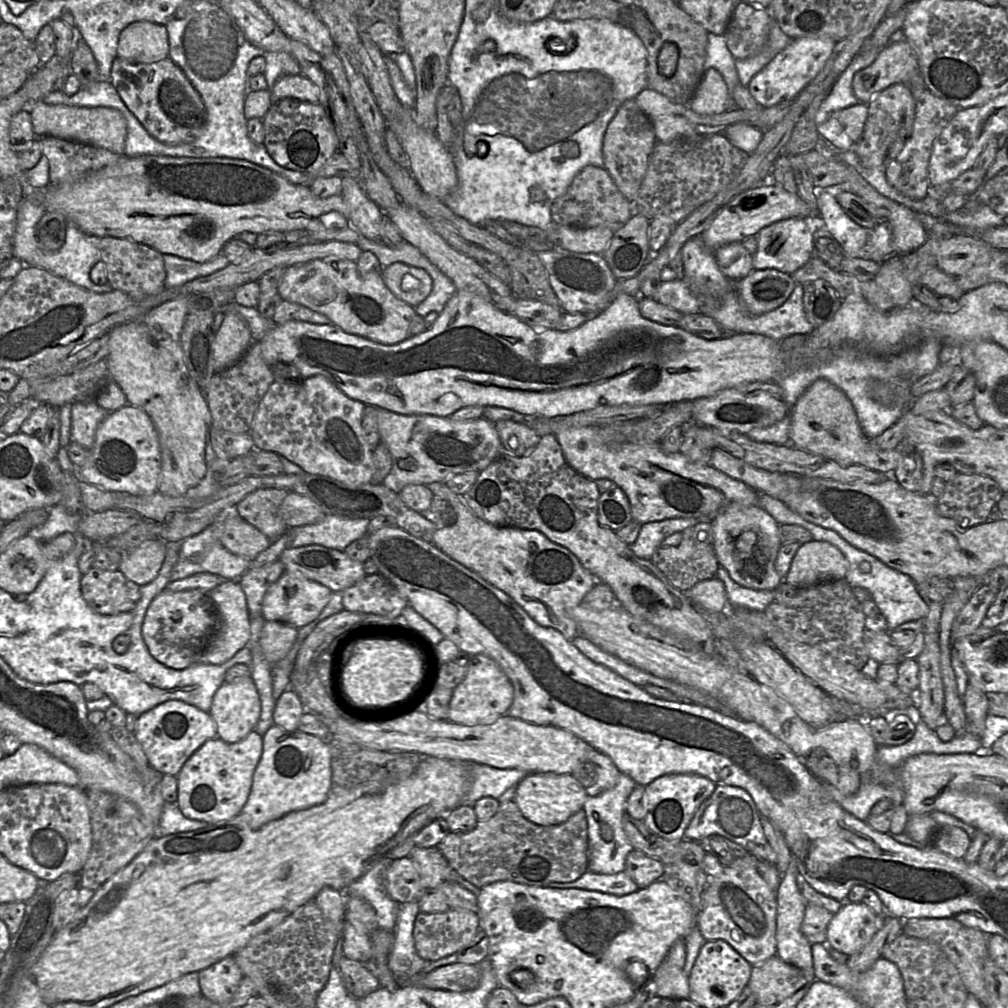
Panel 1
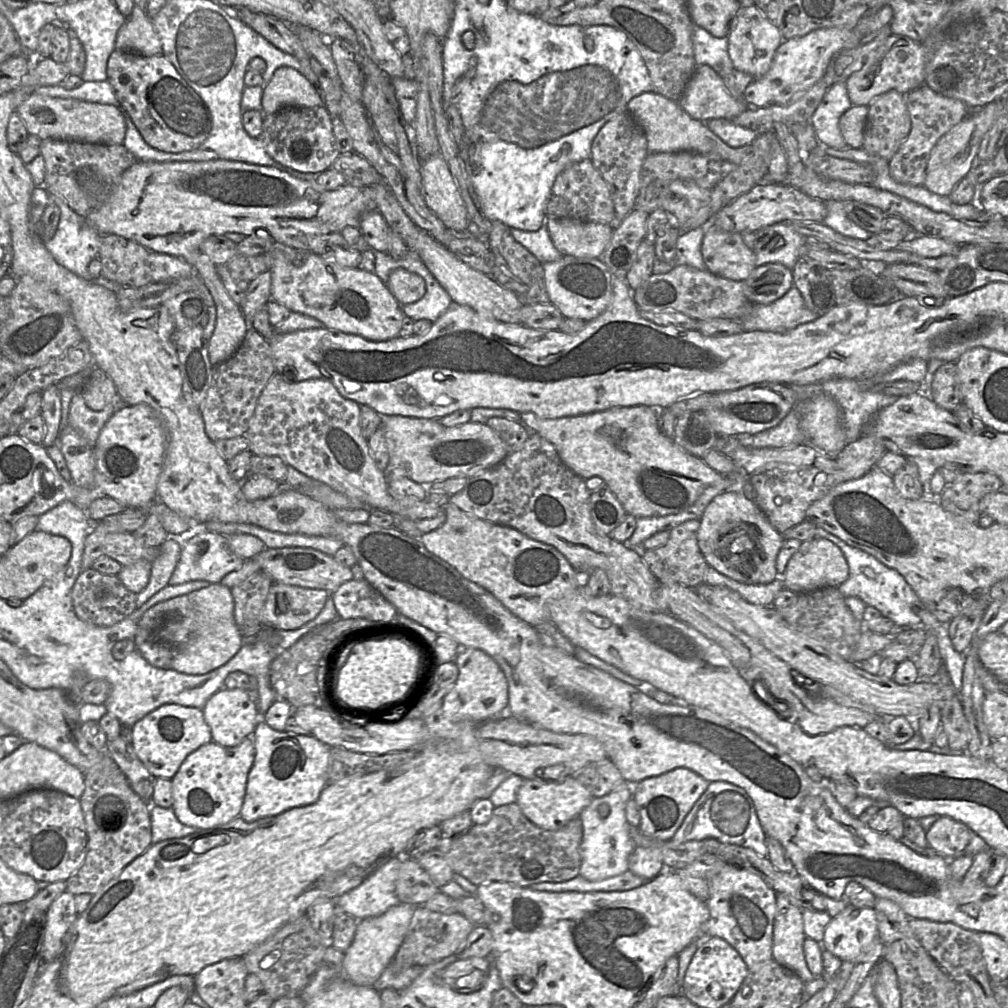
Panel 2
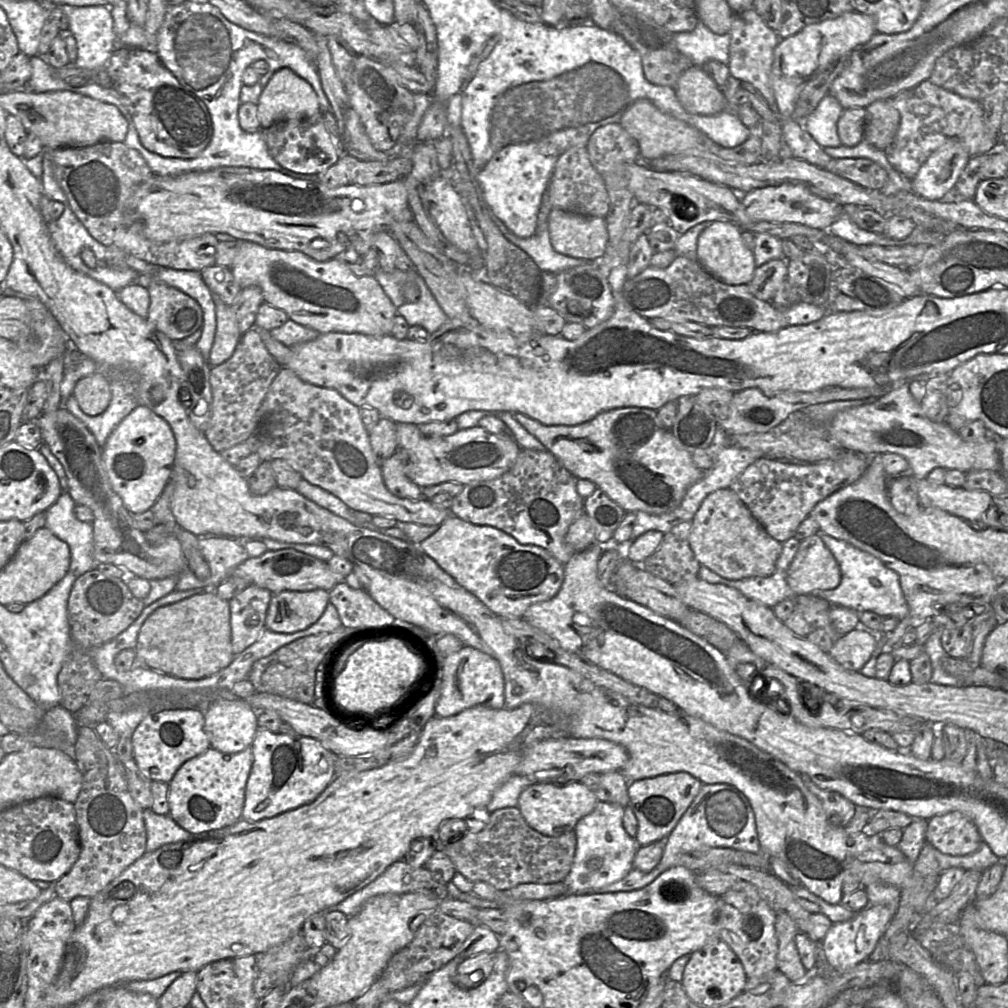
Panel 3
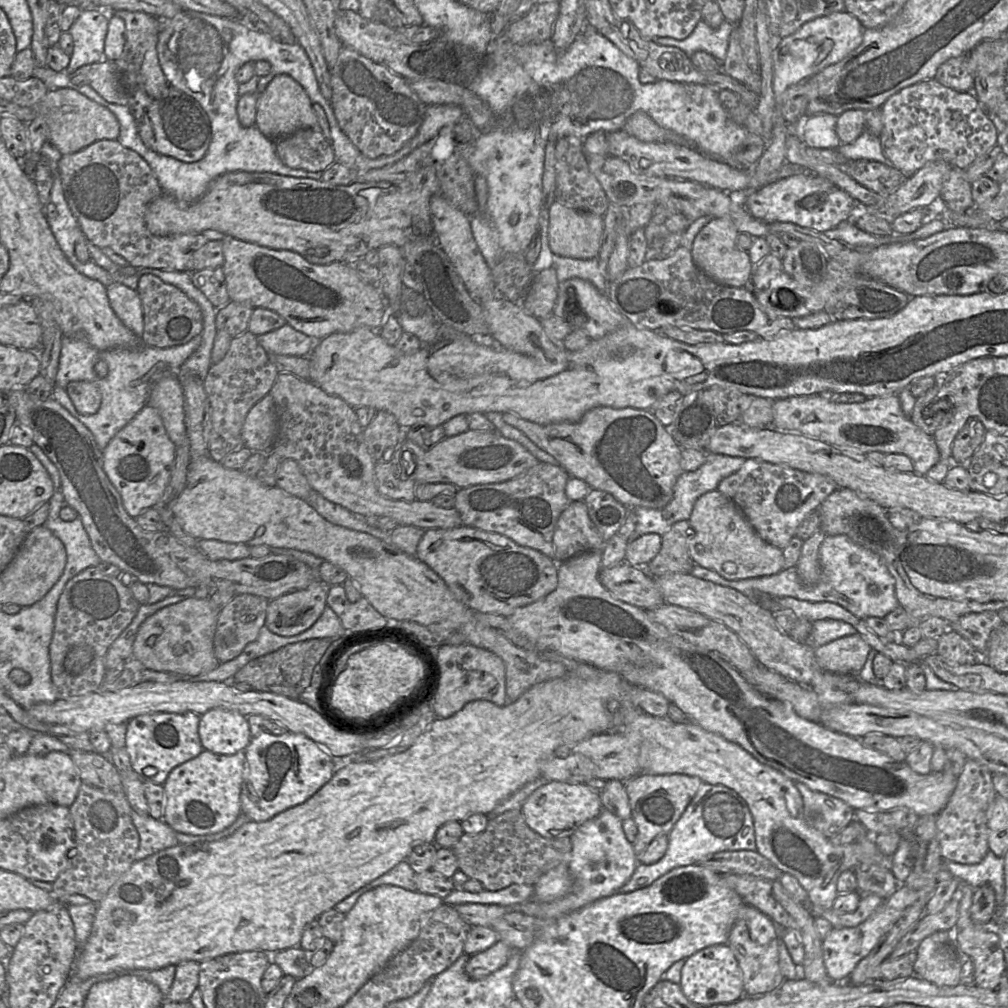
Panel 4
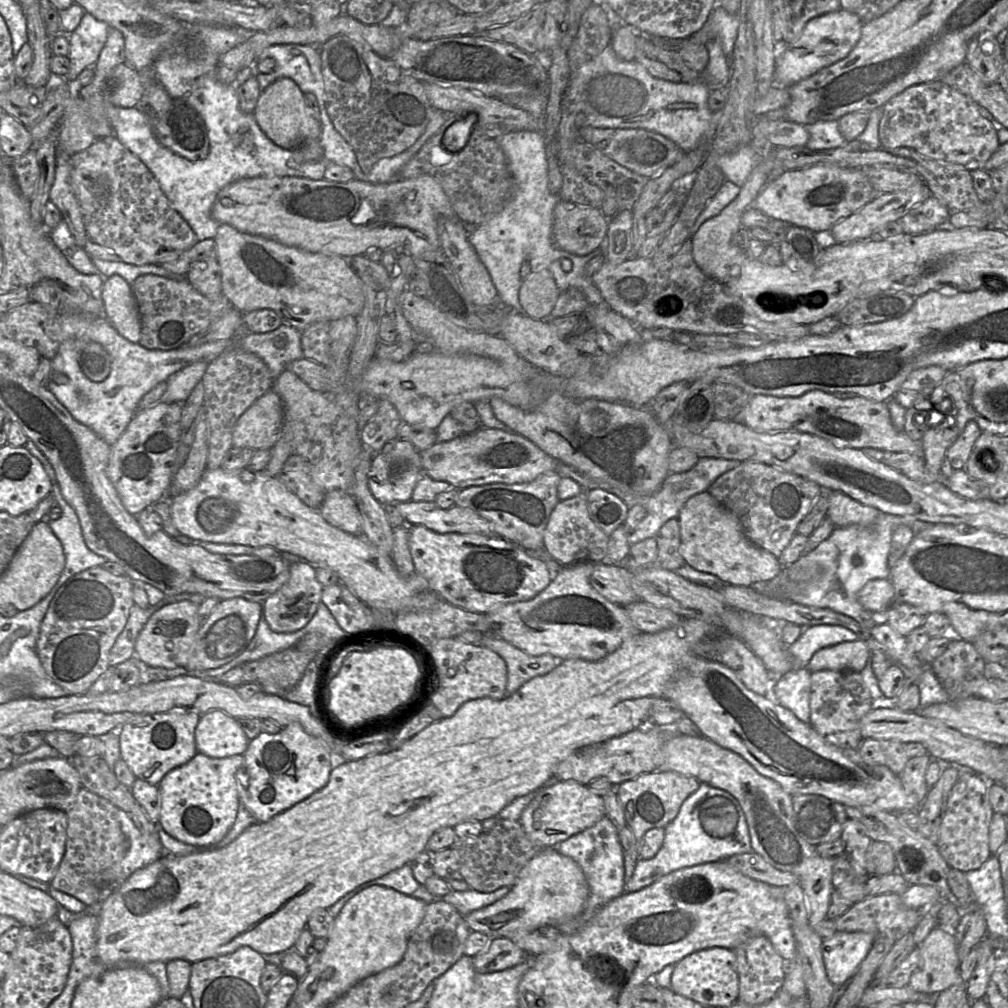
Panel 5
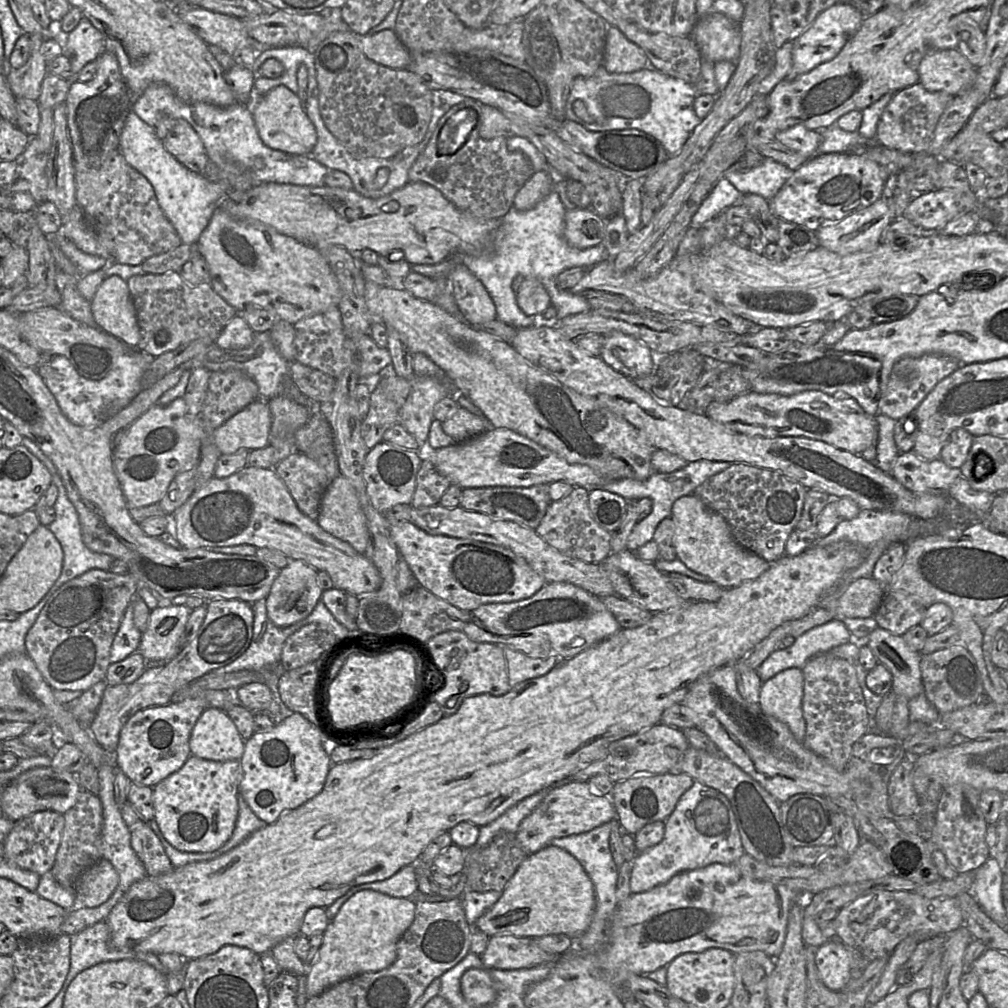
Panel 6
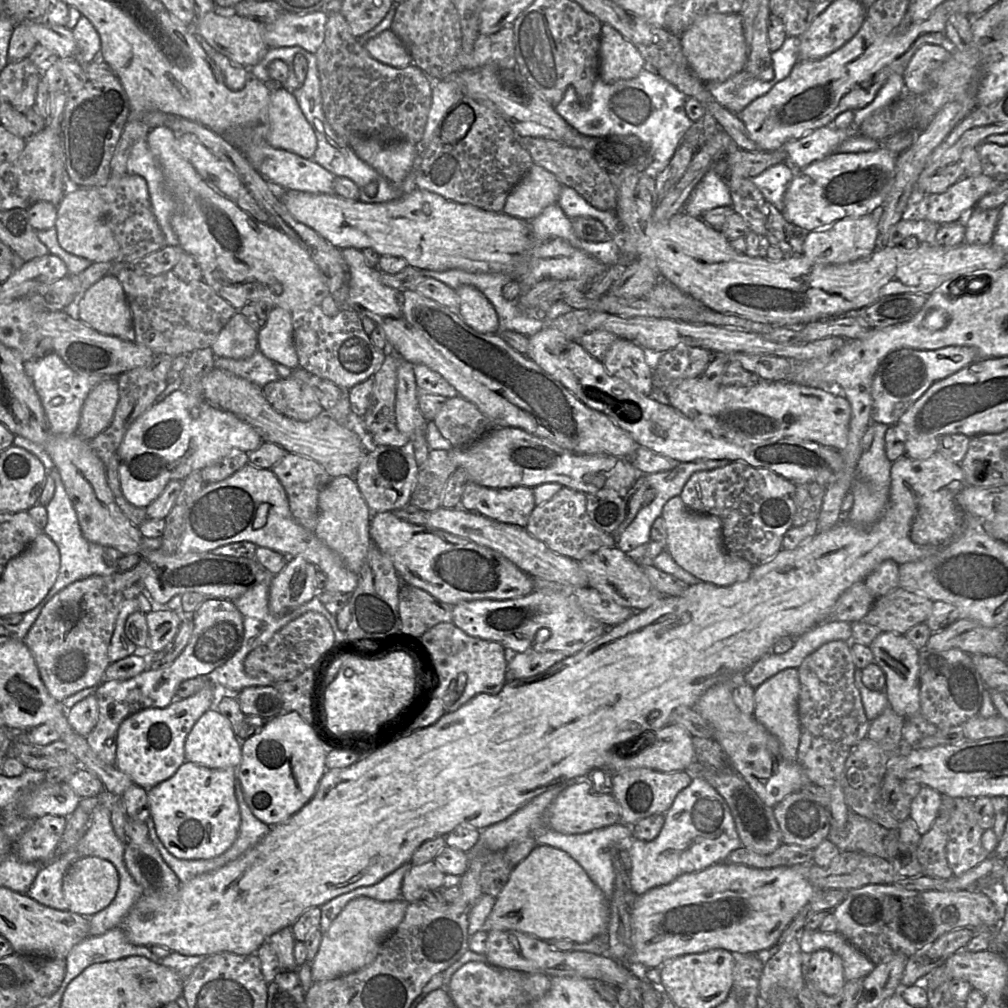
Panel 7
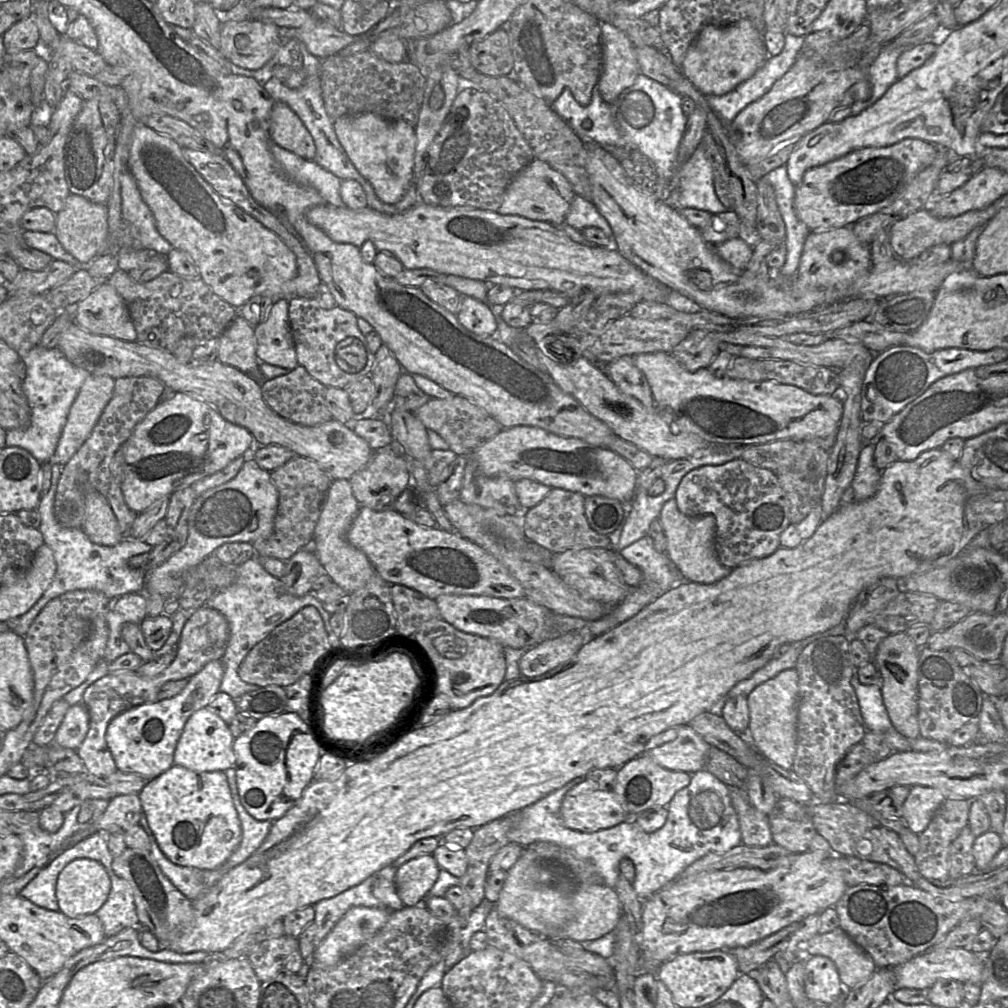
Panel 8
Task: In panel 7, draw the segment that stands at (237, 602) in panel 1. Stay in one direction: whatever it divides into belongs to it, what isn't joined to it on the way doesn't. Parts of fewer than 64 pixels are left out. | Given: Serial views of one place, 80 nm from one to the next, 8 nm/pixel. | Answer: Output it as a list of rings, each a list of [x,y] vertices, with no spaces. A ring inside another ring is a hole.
[[[158,610],[146,614],[148,626],[147,649],[160,652],[174,641],[182,623],[179,611]]]

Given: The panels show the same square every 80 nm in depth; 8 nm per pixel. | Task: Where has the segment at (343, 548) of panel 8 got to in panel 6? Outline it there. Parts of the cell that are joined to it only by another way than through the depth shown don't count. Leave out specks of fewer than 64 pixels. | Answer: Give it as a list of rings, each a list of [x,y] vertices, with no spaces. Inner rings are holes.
[[[341,474],[330,482],[322,495],[317,523],[332,536],[349,543],[358,553],[366,554],[366,518],[353,485]]]

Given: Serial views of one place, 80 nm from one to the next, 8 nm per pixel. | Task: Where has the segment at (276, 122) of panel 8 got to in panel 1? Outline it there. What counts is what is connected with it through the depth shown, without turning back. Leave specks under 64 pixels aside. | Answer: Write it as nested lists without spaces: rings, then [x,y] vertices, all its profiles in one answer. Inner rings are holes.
[[[302,73],[281,76],[270,93],[272,104],[283,98],[294,98],[309,103],[319,101],[318,87]]]

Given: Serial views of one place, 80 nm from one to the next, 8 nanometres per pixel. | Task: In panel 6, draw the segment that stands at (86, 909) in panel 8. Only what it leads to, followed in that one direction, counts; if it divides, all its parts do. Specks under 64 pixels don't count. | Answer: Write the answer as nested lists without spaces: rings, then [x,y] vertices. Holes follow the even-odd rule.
[[[100,859],[78,878],[74,885],[72,909],[95,908],[105,903],[116,890],[119,876],[107,859]]]

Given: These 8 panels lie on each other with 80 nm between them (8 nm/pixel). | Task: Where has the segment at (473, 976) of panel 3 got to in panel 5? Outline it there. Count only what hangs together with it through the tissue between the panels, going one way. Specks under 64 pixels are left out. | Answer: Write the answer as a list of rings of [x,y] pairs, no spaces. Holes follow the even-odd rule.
[[[491,938],[488,946],[473,957],[474,968],[480,973],[502,971],[521,964],[528,958],[512,939]]]

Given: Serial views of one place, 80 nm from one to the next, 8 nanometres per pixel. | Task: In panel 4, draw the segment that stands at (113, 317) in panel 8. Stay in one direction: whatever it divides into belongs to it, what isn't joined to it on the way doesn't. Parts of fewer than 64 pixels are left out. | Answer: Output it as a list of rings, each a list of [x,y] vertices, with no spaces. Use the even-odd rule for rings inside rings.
[[[119,282],[109,285],[106,290],[110,306],[117,317],[128,329],[141,338],[144,318],[142,303],[137,291]]]

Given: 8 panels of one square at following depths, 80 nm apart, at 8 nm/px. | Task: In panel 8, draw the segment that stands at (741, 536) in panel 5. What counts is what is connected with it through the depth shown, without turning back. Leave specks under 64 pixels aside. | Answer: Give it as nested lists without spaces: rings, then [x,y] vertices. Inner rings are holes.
[[[673,498],[665,502],[658,520],[667,540],[665,553],[677,568],[682,581],[711,584],[731,573],[732,569],[720,563],[715,551],[716,521],[713,515],[687,516],[679,511]]]

